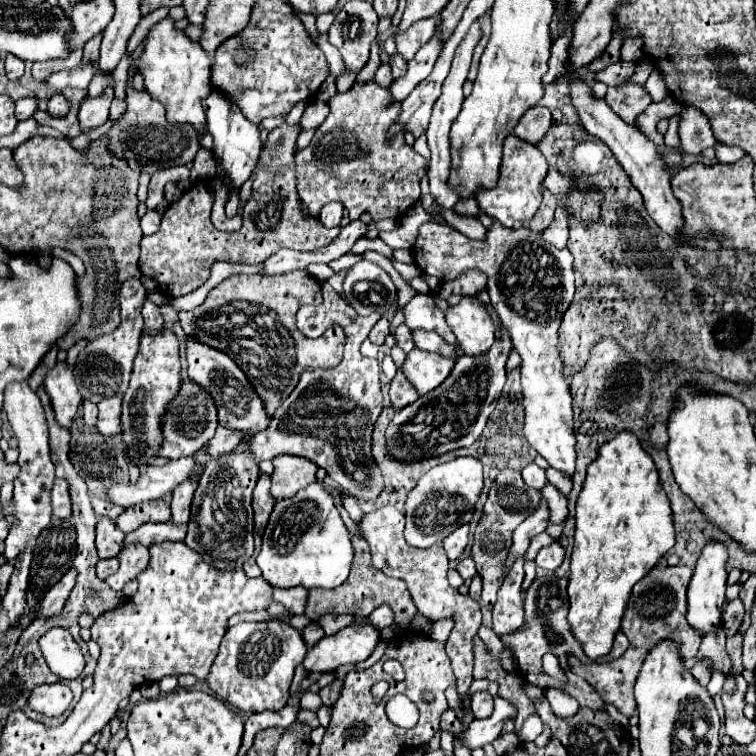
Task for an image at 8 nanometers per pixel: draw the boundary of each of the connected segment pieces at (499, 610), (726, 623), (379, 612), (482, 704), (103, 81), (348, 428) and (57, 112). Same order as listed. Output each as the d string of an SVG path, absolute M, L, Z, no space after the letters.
M518 559L512 565L510 573L504 577L504 583L498 591L498 599L492 611L496 635L512 633L522 625L522 617L524 617L522 581L524 581L524 563L520 563Z
M734 599L728 603L728 607L724 609L724 615L722 615L722 629L728 637L736 635L744 613L746 613L746 609L744 609L744 603L740 599Z
M382 605L382 607L378 607L372 615L356 619L356 623L376 623L376 627L380 627L380 631L382 631L384 627L390 627L390 625L394 623L394 613L392 613L390 607Z
M478 691L472 695L472 713L476 719L488 719L492 711L492 695L488 691Z
M96 75L94 81L90 83L90 87L87 87L86 98L98 96L98 93L102 93L104 87L108 87L108 85L112 85L112 83L114 83L114 81L112 81L110 77L100 77L100 75Z
M328 283L322 285L322 297L324 301L320 305L300 307L296 315L298 329L308 338L318 338L328 327L340 325L346 333L342 363L332 369L306 369L300 375L296 389L272 415L270 427L258 431L240 443L234 451L220 453L212 459L222 463L228 455L250 453L252 459L260 463L282 453L302 455L314 461L318 467L324 467L342 489L350 491L350 495L360 499L374 499L384 487L382 475L370 455L372 427L382 411L382 393L378 381L380 369L376 359L368 359L360 353L360 345L368 339L370 329L378 317L360 317Z
M56 93L56 95L50 97L50 101L48 101L48 113L52 117L64 117L69 110L70 105L63 94Z

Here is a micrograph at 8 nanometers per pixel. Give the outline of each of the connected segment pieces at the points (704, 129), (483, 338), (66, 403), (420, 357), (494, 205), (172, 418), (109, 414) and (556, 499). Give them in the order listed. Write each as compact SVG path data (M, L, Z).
M684 107L680 111L680 149L688 155L700 157L704 149L716 145L708 117L696 107Z
M476 297L462 299L458 305L450 307L446 321L452 327L462 353L482 355L484 351L490 351L494 341L494 323L482 301Z
M56 363L56 367L48 373L44 381L44 389L50 397L52 411L58 425L64 429L70 429L74 415L78 411L78 405L82 403L82 397L78 393L74 375L66 367L66 363Z
M414 347L404 361L402 373L420 395L426 395L450 375L452 367L454 367L452 359Z
M508 135L508 139L504 141L500 179L492 191L480 191L480 195L476 195L476 201L486 215L500 221L504 227L512 227L520 221L530 219L538 211L542 201L540 185L546 177L546 171L548 163L536 145L522 141L516 135Z
M190 379L182 381L182 387L180 387L176 399L168 405L168 413L162 421L164 443L160 449L160 457L178 459L178 457L194 455L206 441L210 441L214 437L216 427L218 427L218 419L216 419L216 407L214 407L212 397L202 387L192 383Z
M110 397L110 399L102 399L98 403L100 415L98 415L96 429L102 435L118 435L120 433L120 405L122 405L122 397Z
M548 483L541 491L549 504L549 521L560 524L568 517L567 499L552 484Z

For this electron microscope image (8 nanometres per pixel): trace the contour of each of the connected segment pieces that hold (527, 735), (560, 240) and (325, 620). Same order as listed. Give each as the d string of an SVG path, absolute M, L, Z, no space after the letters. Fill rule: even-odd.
M532 715L532 717L528 717L526 721L524 721L524 727L522 727L522 737L524 737L524 741L534 741L538 735L540 735L540 731L544 729L544 725L542 725L542 721L536 717L536 715Z
M558 207L556 209L556 217L554 217L552 225L544 229L542 239L548 241L548 243L552 243L558 249L564 249L566 247L566 239L568 239L568 219L566 219L566 209L564 207Z
M324 615L318 619L318 623L326 631L326 635L332 635L332 633L338 633L342 627L354 623L354 617L350 617L350 615Z

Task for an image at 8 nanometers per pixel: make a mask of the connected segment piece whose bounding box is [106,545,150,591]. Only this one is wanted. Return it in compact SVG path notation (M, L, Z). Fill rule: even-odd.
M128 545L126 549L120 551L118 559L120 559L120 569L106 579L114 591L122 591L128 581L136 579L138 573L144 571L144 567L148 567L150 555L144 545Z

